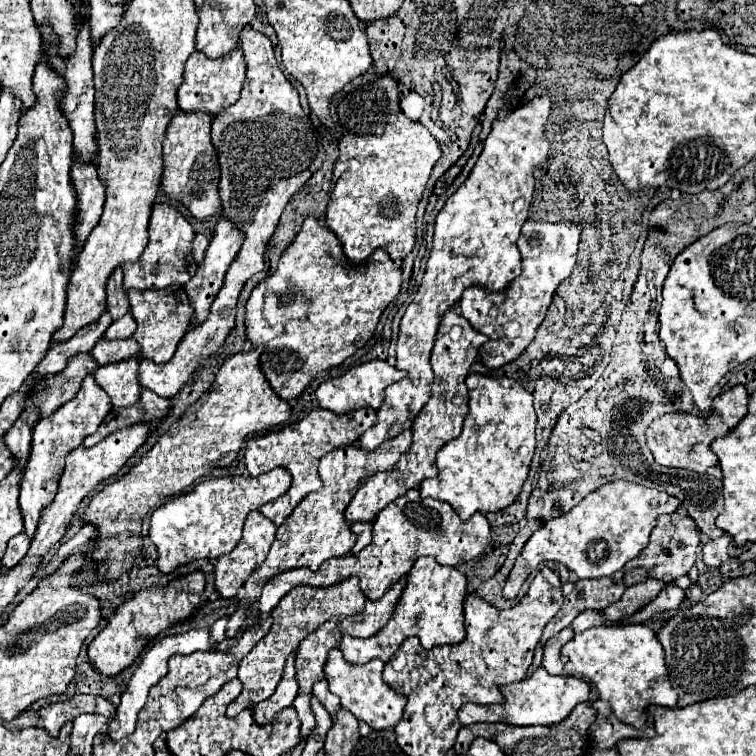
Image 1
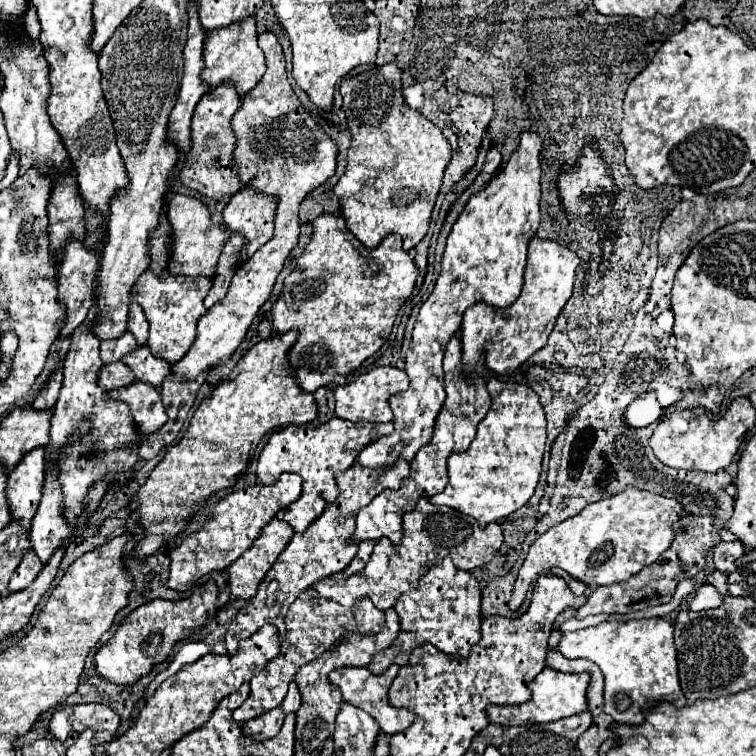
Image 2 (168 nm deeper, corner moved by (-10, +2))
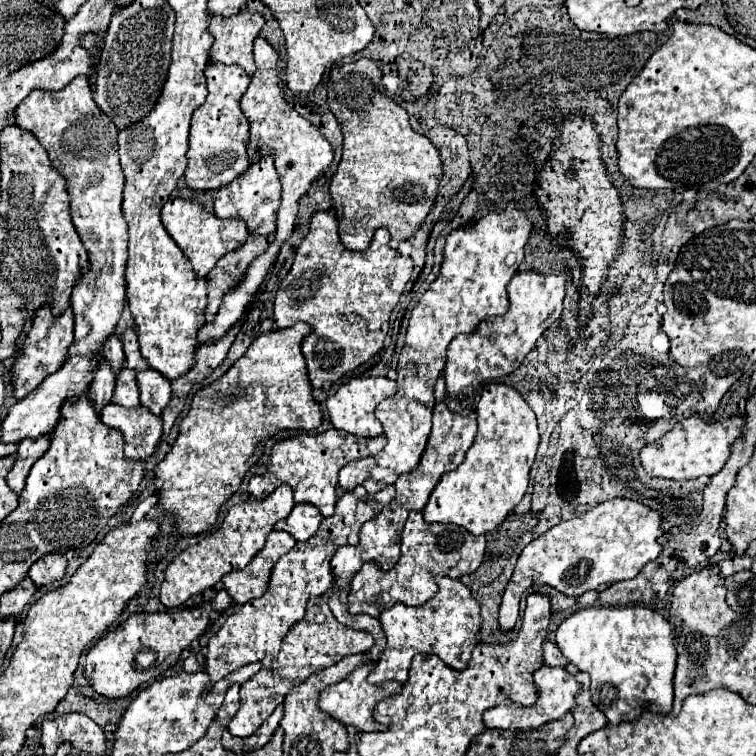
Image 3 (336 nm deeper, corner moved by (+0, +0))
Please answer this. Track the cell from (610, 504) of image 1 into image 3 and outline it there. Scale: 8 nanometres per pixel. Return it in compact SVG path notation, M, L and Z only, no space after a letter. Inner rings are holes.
M612 498L604 504L594 506L592 510L552 526L542 536L534 538L524 546L514 574L504 590L500 604L500 628L512 630L518 620L520 596L526 592L526 586L532 584L550 584L566 596L582 596L588 590L596 590L600 584L612 584L620 580L634 578L642 566L654 560L660 550L660 528L662 516L636 500Z

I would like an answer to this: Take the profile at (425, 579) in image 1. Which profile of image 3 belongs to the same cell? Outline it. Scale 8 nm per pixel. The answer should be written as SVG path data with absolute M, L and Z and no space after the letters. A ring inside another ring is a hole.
M438 577L437 584L436 596L430 598L426 604L414 608L406 604L396 604L380 614L378 620L382 622L387 644L386 650L380 654L380 660L376 662L376 668L368 676L370 684L380 684L384 680L400 680L404 684L412 658L418 652L438 654L440 660L446 662L450 668L466 668L470 652L478 644L476 634L480 630L480 606L472 598L472 592L459 579Z

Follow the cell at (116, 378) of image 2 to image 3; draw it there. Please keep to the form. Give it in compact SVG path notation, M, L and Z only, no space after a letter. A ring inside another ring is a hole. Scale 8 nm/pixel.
M122 368L120 374L116 376L116 388L114 388L114 396L112 402L120 404L120 406L140 406L140 398L138 398L138 386L134 380L134 370L130 368Z

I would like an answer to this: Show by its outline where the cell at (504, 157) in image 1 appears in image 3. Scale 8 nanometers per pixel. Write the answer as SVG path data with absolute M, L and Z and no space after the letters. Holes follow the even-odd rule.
M516 200L508 202L502 212L488 212L480 220L470 220L462 224L458 230L452 230L446 236L446 246L444 246L444 262L440 268L438 278L430 284L430 288L424 292L416 308L412 310L408 332L406 332L406 344L398 356L398 392L396 396L382 400L376 406L376 418L384 426L386 434L386 446L382 452L378 452L372 460L354 460L352 464L346 464L340 470L340 488L342 490L352 490L356 484L362 484L370 494L382 490L386 484L394 484L396 478L404 472L410 472L416 468L426 442L430 434L430 420L432 420L432 408L434 408L434 382L438 374L442 372L446 364L446 348L450 340L460 334L460 332L472 332L482 320L490 316L500 316L508 310L508 294L506 286L510 278L516 274L518 264L524 260L524 244L530 238L532 222L528 220L526 212L516 208Z

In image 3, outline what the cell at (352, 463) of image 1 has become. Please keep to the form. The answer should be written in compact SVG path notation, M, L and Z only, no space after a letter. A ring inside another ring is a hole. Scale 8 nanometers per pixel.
M394 486L382 488L376 496L368 496L364 488L354 488L352 492L344 492L336 502L336 514L324 518L316 536L308 542L296 542L296 546L286 552L272 568L272 576L268 582L266 592L240 606L224 626L210 638L208 654L206 654L206 672L210 670L210 680L218 682L220 678L228 676L230 672L238 670L250 662L262 662L266 668L276 668L276 656L280 650L280 642L286 632L304 618L306 600L310 594L324 594L332 584L332 568L330 560L338 546L342 544L356 544L360 526L378 514L390 500L394 498Z

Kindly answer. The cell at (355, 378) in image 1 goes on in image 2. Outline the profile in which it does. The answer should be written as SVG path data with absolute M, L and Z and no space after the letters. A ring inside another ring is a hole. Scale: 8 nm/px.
M378 366L366 374L360 374L352 384L344 384L334 390L336 416L350 422L392 422L392 410L388 406L388 398L406 388L408 388L408 376L404 370L398 370L394 366Z

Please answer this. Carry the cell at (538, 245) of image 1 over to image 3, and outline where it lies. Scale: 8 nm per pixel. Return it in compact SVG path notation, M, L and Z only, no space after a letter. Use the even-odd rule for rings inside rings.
M536 270L516 272L507 286L508 312L494 320L478 324L476 332L456 336L448 346L448 360L444 368L446 376L446 404L456 414L468 414L476 406L476 390L482 382L502 378L514 372L524 356L536 346L536 340L548 330L562 312L564 300L564 276L562 274L540 274ZM458 344L462 350L458 350Z

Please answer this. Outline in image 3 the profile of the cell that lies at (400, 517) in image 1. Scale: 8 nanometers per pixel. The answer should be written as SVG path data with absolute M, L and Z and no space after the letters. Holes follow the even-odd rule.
M410 512L406 526L402 530L402 556L392 570L380 572L376 564L362 564L360 572L352 578L348 594L348 612L350 614L368 614L378 618L384 608L390 608L398 600L406 606L420 606L424 600L432 598L438 586L432 586L432 576L464 576L474 572L486 550L484 536L472 536L456 524L428 524L422 518L422 512Z

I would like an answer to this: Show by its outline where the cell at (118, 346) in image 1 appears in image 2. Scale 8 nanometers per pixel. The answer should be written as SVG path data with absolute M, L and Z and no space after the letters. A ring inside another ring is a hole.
M140 346L134 350L134 354L128 354L126 358L122 358L126 362L126 366L130 366L130 370L136 374L136 378L140 382L146 382L154 388L160 388L164 378L172 372L170 364L162 358L154 358L148 350L148 346Z

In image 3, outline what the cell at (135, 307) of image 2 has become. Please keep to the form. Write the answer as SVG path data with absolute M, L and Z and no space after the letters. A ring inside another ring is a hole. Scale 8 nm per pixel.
M126 328L126 332L122 334L122 344L124 344L124 354L126 354L126 366L132 368L132 370L140 370L140 368L146 370L148 362L140 354L138 338L136 338L134 328Z

